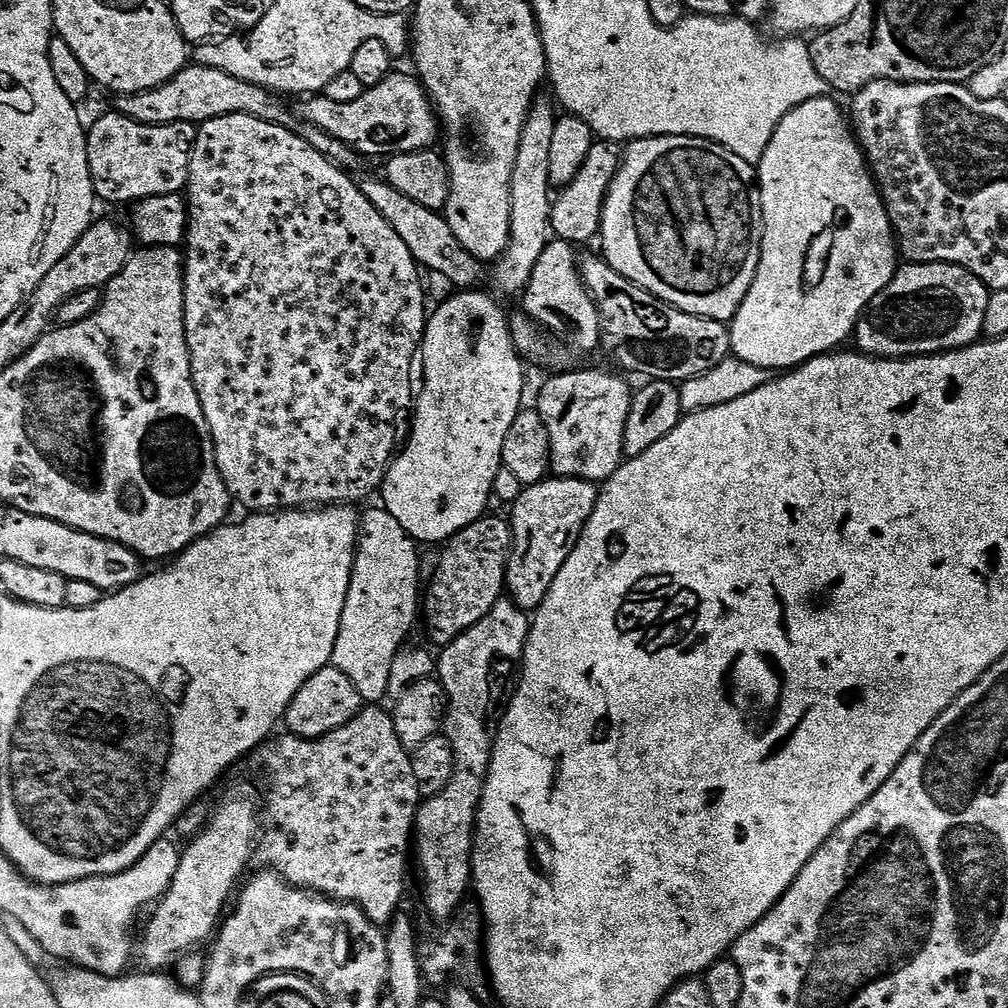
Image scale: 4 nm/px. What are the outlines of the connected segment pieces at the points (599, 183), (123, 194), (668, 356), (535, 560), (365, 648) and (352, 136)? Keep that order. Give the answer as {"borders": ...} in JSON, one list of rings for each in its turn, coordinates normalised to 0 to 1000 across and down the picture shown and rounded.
{"borders":[[[[592,138],[585,145],[585,153],[581,153],[581,162],[573,169],[569,181],[551,191],[548,200],[547,229],[551,237],[561,238],[568,244],[576,244],[582,238],[591,238],[595,232],[595,221],[599,211],[599,198],[603,194],[605,185],[615,168],[617,147],[606,139]]],[[[114,109],[97,116],[85,131],[85,153],[96,199],[131,204],[145,196],[182,191],[187,185],[194,129],[193,123],[149,125],[133,121]]],[[[578,251],[573,261],[575,277],[583,285],[595,313],[595,345],[603,348],[620,370],[632,369],[643,377],[678,379],[708,367],[712,359],[722,356],[726,331],[719,318],[681,312],[665,304],[613,272],[598,253]]],[[[541,474],[525,480],[508,504],[508,546],[504,550],[502,587],[521,607],[528,609],[542,593],[554,565],[565,554],[585,510],[589,510],[593,484],[586,476]]],[[[373,502],[373,504],[369,504],[364,509],[363,507],[357,513],[357,534],[353,537],[353,553],[351,554],[351,565],[349,566],[349,572],[347,573],[347,589],[343,589],[343,605],[339,605],[339,621],[335,625],[335,637],[331,637],[331,649],[329,650],[329,658],[328,662],[334,663],[335,665],[339,665],[339,669],[343,669],[343,673],[347,673],[347,677],[351,677],[352,683],[355,684],[355,688],[359,688],[359,692],[364,696],[366,699],[373,700],[378,697],[377,693],[382,693],[385,690],[385,682],[387,681],[387,665],[391,658],[392,651],[397,647],[398,644],[402,642],[403,637],[401,634],[404,633],[405,630],[409,627],[409,622],[412,621],[413,615],[415,619],[415,612],[418,610],[419,607],[419,579],[417,583],[417,548],[418,545],[415,543],[414,536],[409,533],[407,530],[403,530],[403,526],[399,526],[399,521],[393,517],[391,514],[391,510],[387,510],[383,507],[379,502]]],[[[390,70],[375,85],[361,88],[359,97],[351,101],[327,101],[320,93],[310,93],[298,107],[299,120],[311,123],[335,141],[353,148],[358,156],[384,157],[395,151],[419,151],[438,138],[438,124],[433,108],[420,83],[412,74],[400,75]]]]}

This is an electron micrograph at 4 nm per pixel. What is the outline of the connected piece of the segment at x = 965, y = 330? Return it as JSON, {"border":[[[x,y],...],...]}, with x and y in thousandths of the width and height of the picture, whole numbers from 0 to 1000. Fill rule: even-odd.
{"border":[[[898,261],[896,264],[890,265],[888,276],[879,284],[879,288],[875,288],[875,292],[871,292],[861,302],[857,313],[849,321],[847,330],[848,344],[859,353],[874,353],[877,357],[897,357],[901,353],[925,353],[928,349],[946,349],[949,345],[958,345],[962,341],[967,341],[973,336],[976,324],[974,323],[974,315],[978,315],[978,300],[982,293],[981,286],[973,280],[966,272],[962,272],[962,268],[958,268],[949,262],[903,262]]]}

